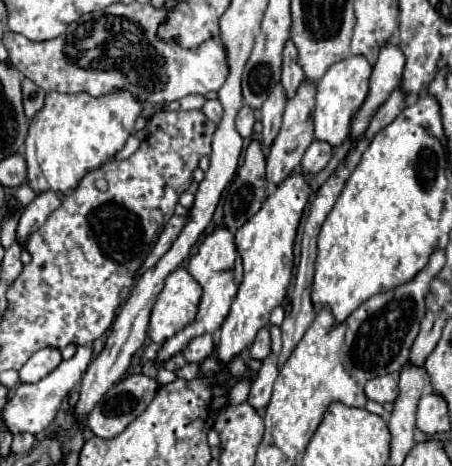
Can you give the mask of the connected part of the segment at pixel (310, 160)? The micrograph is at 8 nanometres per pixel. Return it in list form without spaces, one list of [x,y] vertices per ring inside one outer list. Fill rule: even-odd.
[[[313,142],[313,144],[307,148],[307,152],[305,152],[303,160],[301,160],[299,170],[301,170],[305,176],[315,176],[317,172],[321,172],[321,170],[327,166],[327,162],[329,162],[329,158],[331,158],[331,150],[333,150],[333,148],[331,148],[327,142]]]

